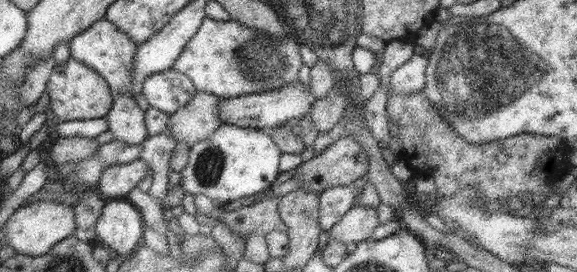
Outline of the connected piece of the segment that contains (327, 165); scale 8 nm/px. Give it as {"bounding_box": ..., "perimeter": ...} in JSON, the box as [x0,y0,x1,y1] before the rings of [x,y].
{"bounding_box":[292,137,370,193],"perimeter":[[[341,137],[336,143],[332,143],[321,155],[314,156],[308,162],[301,163],[300,166],[292,170],[292,179],[302,181],[300,189],[317,191],[322,193],[324,190],[337,186],[348,186],[360,178],[364,178],[370,170],[370,158],[366,155],[364,147],[350,139]]]}

